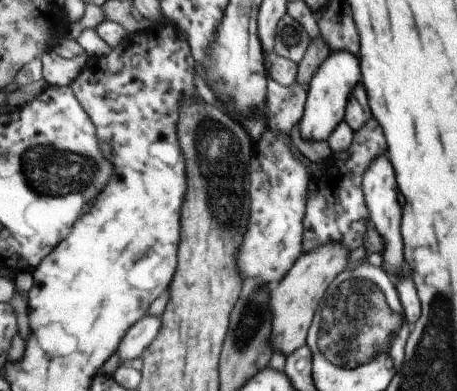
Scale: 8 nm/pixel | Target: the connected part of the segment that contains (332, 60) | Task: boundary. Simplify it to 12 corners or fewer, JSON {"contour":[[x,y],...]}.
{"contour":[[331,51],[306,88],[299,129],[326,141],[361,79],[349,51]]}

